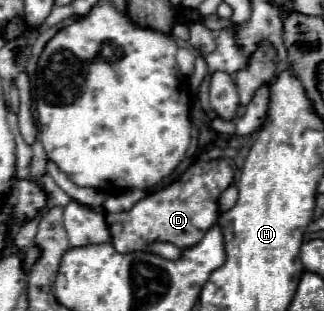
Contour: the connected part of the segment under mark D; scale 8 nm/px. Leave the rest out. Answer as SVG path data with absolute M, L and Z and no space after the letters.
M226 159L202 161L190 165L184 175L172 185L148 193L132 209L122 213L106 213L106 225L110 229L112 245L118 253L148 251L152 241L174 243L180 249L188 249L200 241L204 231L218 223L220 195L232 185L234 171Z

